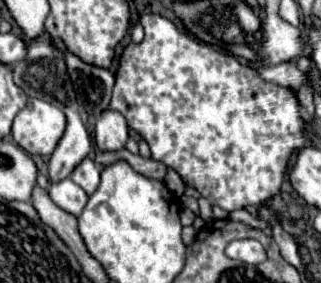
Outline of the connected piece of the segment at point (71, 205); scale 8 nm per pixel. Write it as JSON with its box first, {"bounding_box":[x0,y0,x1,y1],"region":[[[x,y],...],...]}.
{"bounding_box":[48,178,88,216],"region":[[[70,178],[52,182],[48,194],[56,206],[60,206],[62,210],[66,210],[74,216],[80,216],[80,212],[84,210],[84,204],[88,202],[88,194]]]}

